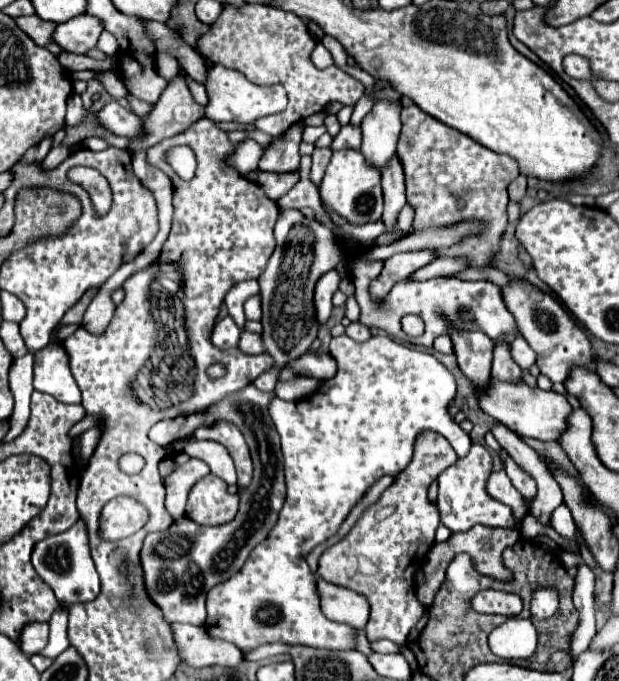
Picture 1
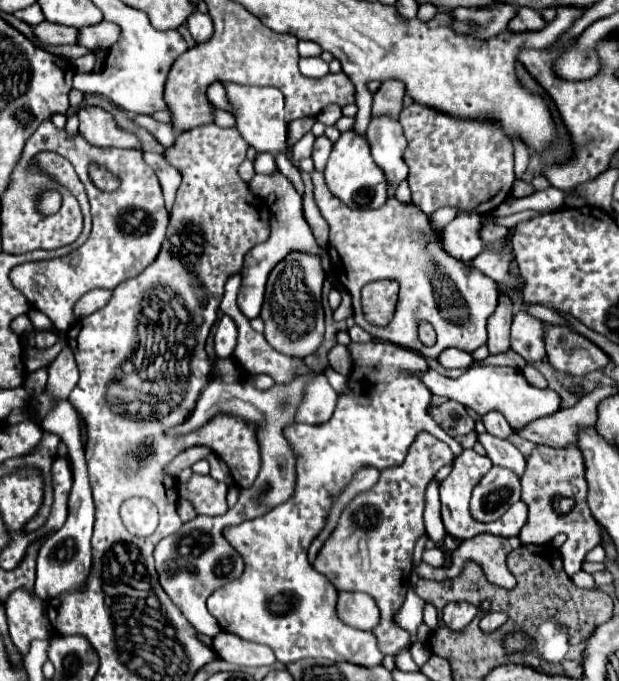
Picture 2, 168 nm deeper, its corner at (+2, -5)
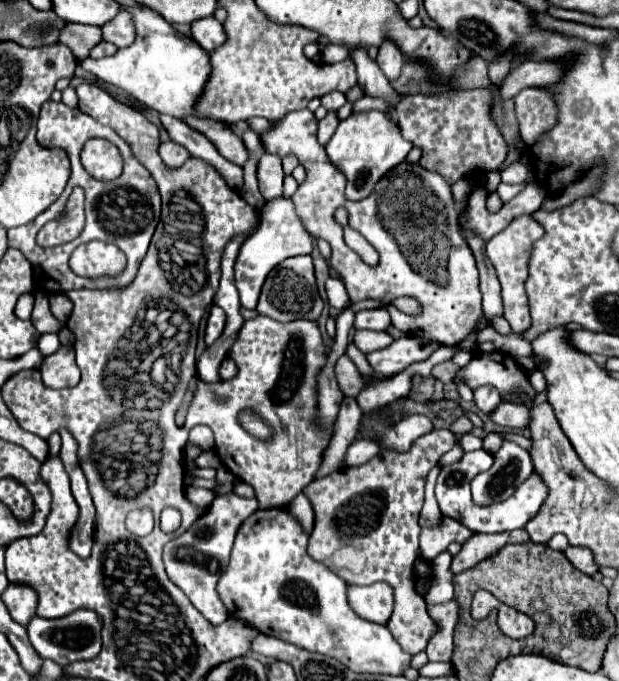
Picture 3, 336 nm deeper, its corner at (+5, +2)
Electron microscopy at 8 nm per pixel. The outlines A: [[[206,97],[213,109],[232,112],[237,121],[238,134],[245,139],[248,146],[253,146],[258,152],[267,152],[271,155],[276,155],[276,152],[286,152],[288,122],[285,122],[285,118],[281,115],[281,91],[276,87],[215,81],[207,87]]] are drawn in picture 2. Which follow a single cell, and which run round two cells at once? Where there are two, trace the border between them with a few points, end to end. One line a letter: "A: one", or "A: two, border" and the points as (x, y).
A: two, border (222, 82), (225, 98), (231, 110)

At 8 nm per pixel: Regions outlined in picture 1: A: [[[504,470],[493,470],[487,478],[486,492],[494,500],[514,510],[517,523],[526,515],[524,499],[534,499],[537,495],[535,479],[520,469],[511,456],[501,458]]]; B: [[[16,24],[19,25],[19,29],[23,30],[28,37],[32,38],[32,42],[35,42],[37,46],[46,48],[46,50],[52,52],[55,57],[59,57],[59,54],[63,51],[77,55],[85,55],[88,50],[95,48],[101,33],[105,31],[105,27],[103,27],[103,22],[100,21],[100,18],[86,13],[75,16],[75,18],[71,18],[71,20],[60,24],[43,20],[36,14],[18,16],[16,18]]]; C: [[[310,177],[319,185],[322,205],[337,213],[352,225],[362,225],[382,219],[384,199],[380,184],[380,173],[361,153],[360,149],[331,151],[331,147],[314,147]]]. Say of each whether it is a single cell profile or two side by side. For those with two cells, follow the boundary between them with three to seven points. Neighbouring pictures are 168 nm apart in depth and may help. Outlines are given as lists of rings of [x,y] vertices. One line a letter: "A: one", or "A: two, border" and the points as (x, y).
A: two, border (505, 469), (504, 472), (512, 485), (524, 498)
B: two, border (58, 24), (54, 29), (52, 39), (64, 50)
C: two, border (333, 151), (325, 168), (319, 185)

